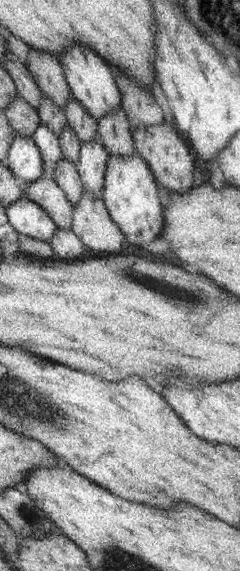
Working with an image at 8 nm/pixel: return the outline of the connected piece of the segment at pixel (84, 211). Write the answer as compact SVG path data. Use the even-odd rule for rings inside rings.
M83 190L82 198L73 205L72 231L88 249L116 253L125 241L122 230L112 221L100 195Z

